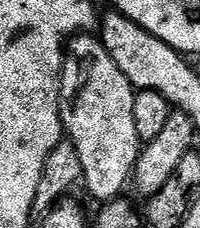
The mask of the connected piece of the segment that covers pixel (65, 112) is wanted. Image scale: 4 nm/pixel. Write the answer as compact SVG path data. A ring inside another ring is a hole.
M82 34L69 41L59 80L60 114L64 133L81 160L83 184L100 202L114 201L122 195L143 146L135 126L136 93L98 37Z

